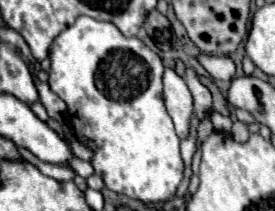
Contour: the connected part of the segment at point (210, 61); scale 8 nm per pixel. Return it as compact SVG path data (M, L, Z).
M198 54L196 60L204 66L204 70L214 78L214 80L232 80L236 66L230 60L230 56L210 56L210 54Z

